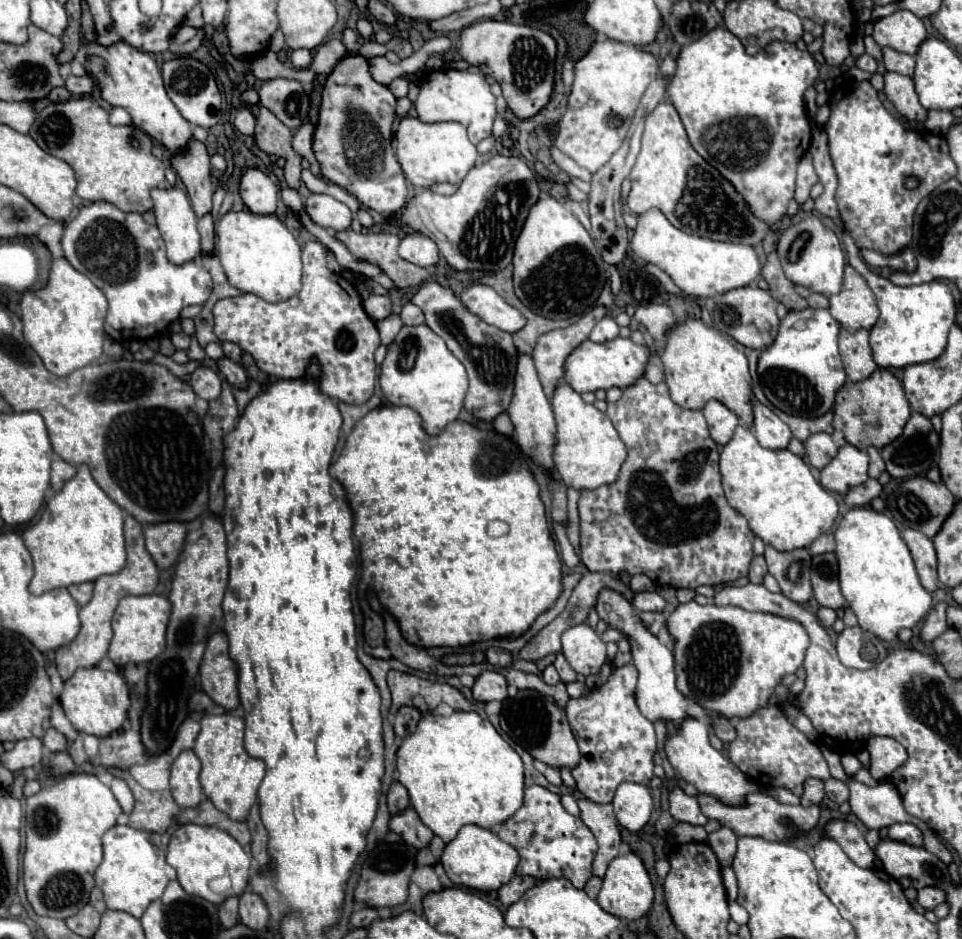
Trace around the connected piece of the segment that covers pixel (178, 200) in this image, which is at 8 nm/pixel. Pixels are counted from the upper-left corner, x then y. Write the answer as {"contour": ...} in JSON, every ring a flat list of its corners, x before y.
{"contour":[[170,187,170,189,154,189,152,191,154,199,154,215,158,229,162,233,162,239,166,243,168,259,176,265,184,265,188,261,194,261,196,255,200,253,200,233,196,229,198,217,192,211,192,203,188,199,188,193,182,187]]}

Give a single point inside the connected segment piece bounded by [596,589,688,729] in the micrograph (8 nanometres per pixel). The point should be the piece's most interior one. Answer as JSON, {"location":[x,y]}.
{"location":[658,697]}

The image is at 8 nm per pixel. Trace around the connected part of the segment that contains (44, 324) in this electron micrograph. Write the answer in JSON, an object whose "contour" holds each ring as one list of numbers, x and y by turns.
{"contour":[[54,259,48,285,40,291,26,291,20,299,24,339,40,355,44,367,54,375,70,375,72,371,94,363,102,355,104,319,108,303,104,293,66,259]]}

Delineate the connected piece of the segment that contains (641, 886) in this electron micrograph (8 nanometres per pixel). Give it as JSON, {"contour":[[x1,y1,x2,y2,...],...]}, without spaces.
{"contour":[[626,853,626,855,620,855,620,857,612,859,612,863,608,865,608,871,604,875,602,889,598,893,600,907,604,911,620,917,620,919,634,921,634,919,640,919,642,915,646,915,650,911,652,899,654,899,652,881,650,881,640,857,636,857,634,853]]}

